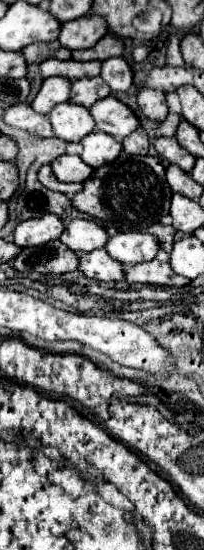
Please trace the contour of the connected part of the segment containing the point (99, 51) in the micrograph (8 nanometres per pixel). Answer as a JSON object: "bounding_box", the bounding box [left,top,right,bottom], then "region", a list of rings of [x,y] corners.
{"bounding_box":[73,35,123,61],"region":[[[105,35],[95,47],[91,49],[81,49],[81,51],[73,51],[73,59],[75,61],[105,61],[109,57],[117,57],[123,53],[123,41],[115,35]]]}

